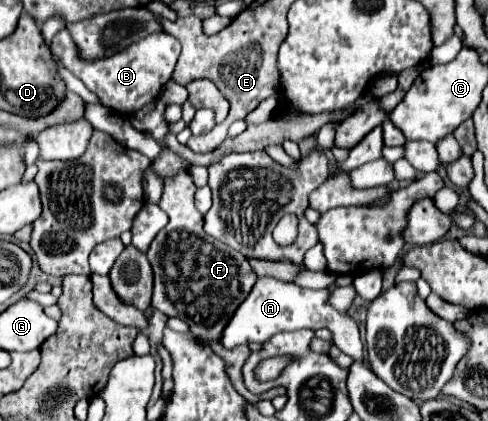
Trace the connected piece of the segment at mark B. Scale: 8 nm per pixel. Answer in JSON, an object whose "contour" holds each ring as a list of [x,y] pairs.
{"contour":[[[65,28],[54,35],[50,47],[52,47],[54,57],[60,59],[60,63],[70,73],[74,73],[90,91],[94,91],[102,99],[102,105],[106,105],[108,109],[114,109],[122,115],[130,115],[130,113],[142,109],[146,103],[154,101],[160,95],[164,83],[172,77],[174,65],[180,57],[180,41],[168,33],[148,35],[148,37],[140,39],[138,43],[132,43],[120,53],[116,53],[112,57],[96,59],[96,61],[80,59],[78,47]]]}

